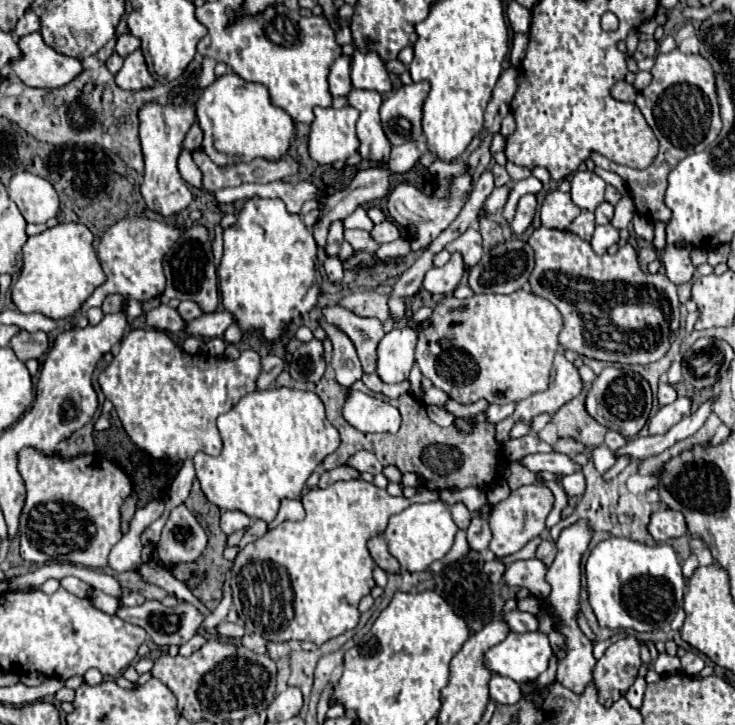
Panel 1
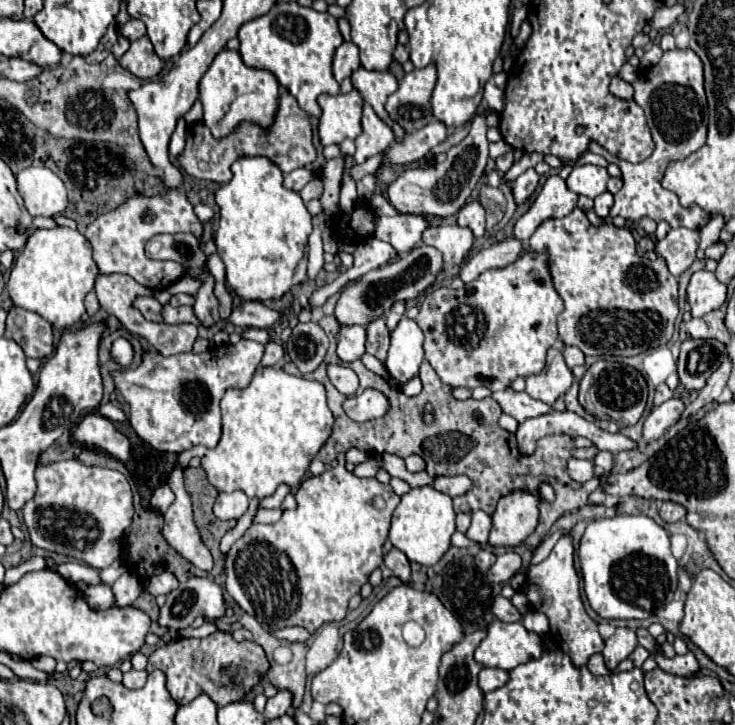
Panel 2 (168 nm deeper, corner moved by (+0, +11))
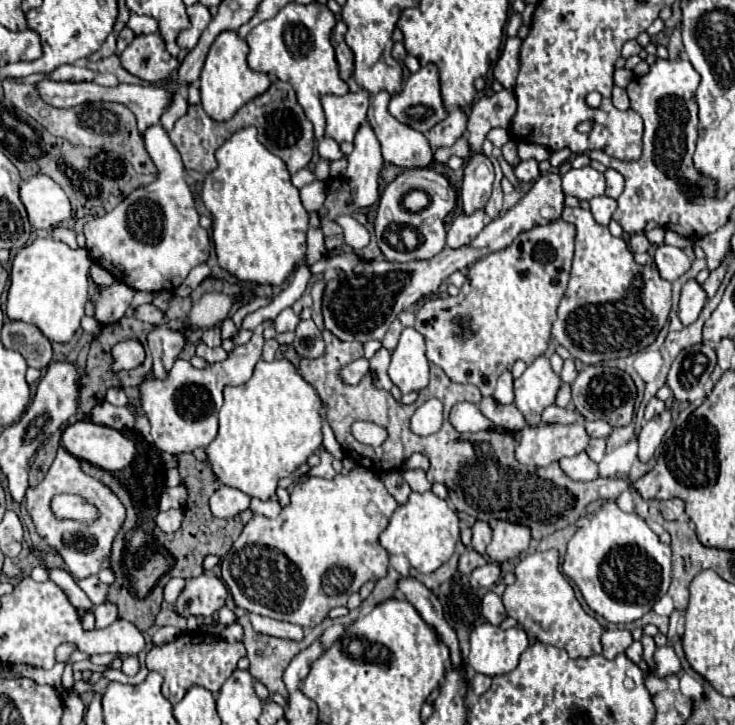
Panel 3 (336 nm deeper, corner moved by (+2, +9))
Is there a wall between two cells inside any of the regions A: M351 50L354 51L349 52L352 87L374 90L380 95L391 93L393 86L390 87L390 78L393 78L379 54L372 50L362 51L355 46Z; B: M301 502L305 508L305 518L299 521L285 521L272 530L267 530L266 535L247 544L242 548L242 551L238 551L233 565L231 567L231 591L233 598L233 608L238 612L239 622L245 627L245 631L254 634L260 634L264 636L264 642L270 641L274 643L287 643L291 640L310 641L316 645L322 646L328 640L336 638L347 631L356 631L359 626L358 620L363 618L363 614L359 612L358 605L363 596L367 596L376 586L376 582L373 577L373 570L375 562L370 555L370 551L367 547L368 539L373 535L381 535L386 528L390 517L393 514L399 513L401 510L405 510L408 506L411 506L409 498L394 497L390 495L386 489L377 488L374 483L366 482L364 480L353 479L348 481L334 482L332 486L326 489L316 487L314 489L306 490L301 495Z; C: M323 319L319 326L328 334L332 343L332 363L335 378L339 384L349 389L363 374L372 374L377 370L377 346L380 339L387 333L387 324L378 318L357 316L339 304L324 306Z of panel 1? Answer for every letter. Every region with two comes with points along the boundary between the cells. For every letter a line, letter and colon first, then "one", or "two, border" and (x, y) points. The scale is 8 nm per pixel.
A: one
B: one
C: two, border (322, 319), (335, 325), (349, 339), (358, 356), (363, 373)

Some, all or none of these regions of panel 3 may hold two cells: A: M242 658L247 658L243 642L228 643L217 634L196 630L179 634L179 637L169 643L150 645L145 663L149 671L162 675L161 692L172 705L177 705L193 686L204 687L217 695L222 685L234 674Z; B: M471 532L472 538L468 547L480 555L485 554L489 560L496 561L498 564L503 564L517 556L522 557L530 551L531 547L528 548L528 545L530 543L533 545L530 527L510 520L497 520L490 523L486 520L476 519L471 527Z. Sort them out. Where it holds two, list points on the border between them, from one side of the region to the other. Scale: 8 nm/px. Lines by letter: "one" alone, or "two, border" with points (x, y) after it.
A: one
B: two, border (492, 523), (492, 535), (484, 551), (485, 553)

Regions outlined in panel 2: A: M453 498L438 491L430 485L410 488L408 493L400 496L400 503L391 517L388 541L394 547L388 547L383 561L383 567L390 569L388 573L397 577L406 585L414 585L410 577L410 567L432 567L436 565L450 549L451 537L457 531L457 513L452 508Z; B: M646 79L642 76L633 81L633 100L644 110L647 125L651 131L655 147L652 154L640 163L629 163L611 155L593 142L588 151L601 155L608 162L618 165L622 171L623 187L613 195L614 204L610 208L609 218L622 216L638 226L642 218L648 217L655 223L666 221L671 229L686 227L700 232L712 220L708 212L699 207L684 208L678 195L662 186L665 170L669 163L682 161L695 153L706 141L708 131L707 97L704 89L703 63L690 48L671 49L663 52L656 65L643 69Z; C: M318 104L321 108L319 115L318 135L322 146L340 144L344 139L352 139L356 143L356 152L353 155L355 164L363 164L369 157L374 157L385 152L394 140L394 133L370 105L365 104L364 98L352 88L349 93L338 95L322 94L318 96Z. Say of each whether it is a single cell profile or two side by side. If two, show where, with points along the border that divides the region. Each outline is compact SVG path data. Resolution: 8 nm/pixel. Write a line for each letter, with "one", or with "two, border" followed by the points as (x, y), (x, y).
A: two, border (393, 547), (397, 548), (412, 565)
B: one
C: two, border (364, 103), (360, 120), (361, 131), (355, 139)

